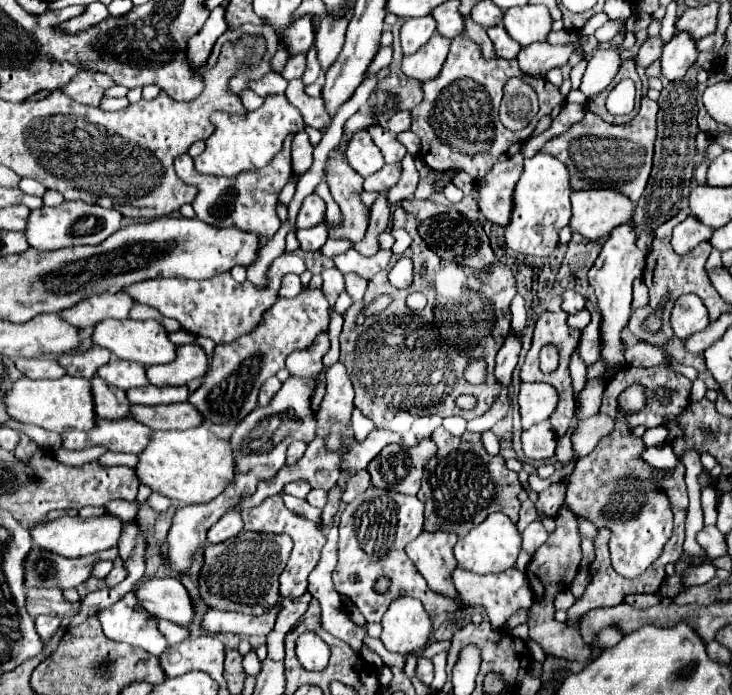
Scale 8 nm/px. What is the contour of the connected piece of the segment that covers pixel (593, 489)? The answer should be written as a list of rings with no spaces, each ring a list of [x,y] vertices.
[[[642,384],[628,386],[618,396],[620,414],[614,430],[604,436],[598,446],[584,458],[578,458],[568,484],[568,508],[576,516],[594,522],[596,530],[610,530],[610,556],[612,566],[626,578],[642,574],[662,552],[662,546],[672,534],[672,508],[664,494],[660,480],[662,470],[652,468],[642,460],[646,444],[632,434],[630,416],[646,408],[646,388]]]

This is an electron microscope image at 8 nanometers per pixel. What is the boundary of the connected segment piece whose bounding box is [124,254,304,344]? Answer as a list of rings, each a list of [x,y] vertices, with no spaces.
[[[296,254],[278,256],[268,268],[268,286],[264,286],[264,290],[256,290],[256,286],[252,286],[248,280],[242,284],[236,282],[230,272],[218,274],[218,276],[208,278],[208,280],[154,278],[154,280],[144,280],[144,282],[132,284],[124,290],[136,302],[148,304],[148,306],[160,310],[162,316],[176,318],[184,330],[198,334],[198,336],[208,336],[216,344],[226,344],[226,342],[232,342],[232,340],[248,334],[252,328],[258,326],[264,310],[268,310],[278,296],[280,278],[286,272],[300,274],[304,267],[304,264],[302,265],[300,262],[303,263],[303,260]]]

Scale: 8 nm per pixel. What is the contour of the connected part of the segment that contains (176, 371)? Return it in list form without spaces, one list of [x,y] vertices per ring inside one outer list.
[[[198,344],[178,348],[178,356],[170,364],[150,366],[146,376],[154,386],[186,386],[190,380],[202,378],[208,372],[210,356]]]

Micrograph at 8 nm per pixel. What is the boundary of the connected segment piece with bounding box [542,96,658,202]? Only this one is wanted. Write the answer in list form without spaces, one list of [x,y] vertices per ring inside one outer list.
[[[644,96],[640,112],[628,124],[612,126],[602,122],[600,116],[584,116],[582,122],[574,124],[566,134],[552,138],[542,148],[542,152],[552,154],[566,164],[566,168],[570,170],[570,182],[574,190],[612,188],[626,194],[632,202],[638,202],[652,168],[652,152],[656,140],[656,112],[658,104],[652,102],[648,96]]]

